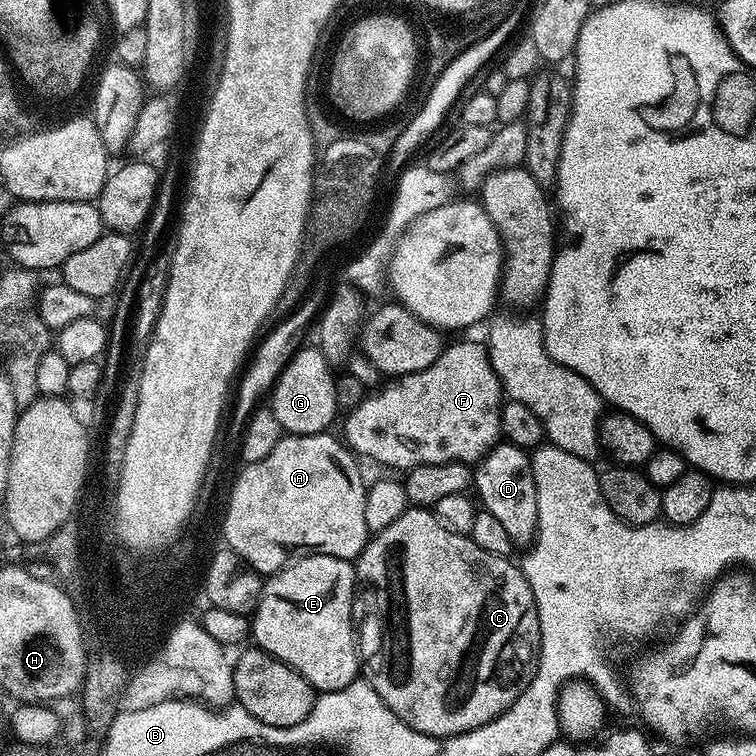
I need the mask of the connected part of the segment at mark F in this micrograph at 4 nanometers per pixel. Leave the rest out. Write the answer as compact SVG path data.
M460 340L457 344L452 344L441 351L440 357L437 358L430 366L426 366L426 370L418 370L411 372L405 376L395 377L391 382L385 383L379 390L373 391L371 394L365 395L356 408L347 413L348 421L344 424L343 439L346 441L353 453L359 454L361 457L373 456L380 464L385 464L388 468L401 468L407 470L417 468L423 464L445 464L451 460L458 461L459 464L469 466L475 465L483 458L491 448L496 447L501 439L502 433L500 430L500 410L502 407L502 389L500 387L500 379L494 370L494 366L488 357L487 347L483 343L480 344L476 340Z

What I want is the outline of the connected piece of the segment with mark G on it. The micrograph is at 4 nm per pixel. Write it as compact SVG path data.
M304 346L297 350L287 366L282 369L270 392L270 407L278 418L281 429L293 436L328 432L332 419L338 414L335 400L336 379L332 365L326 362L319 347Z

